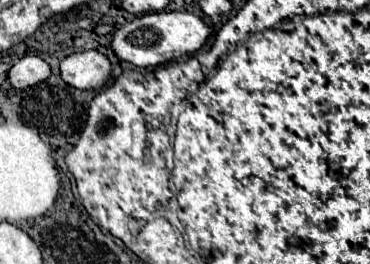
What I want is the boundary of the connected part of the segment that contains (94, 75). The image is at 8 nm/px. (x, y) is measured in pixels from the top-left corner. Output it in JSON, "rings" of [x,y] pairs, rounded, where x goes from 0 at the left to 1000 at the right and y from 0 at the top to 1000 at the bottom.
{"rings":[[[232,189],[195,205],[162,235],[168,303],[216,341],[281,333],[297,303],[303,242],[265,189]]]}

